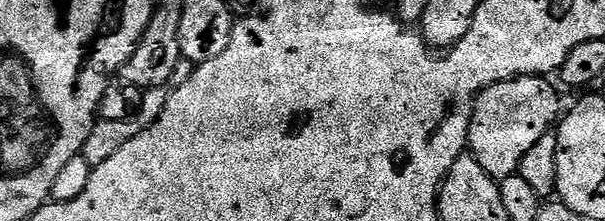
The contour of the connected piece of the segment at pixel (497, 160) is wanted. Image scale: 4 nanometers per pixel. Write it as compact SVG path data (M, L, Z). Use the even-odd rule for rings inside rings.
M520 75L517 79L494 83L475 96L467 145L477 165L481 165L491 179L498 181L516 174L521 157L556 126L561 110L556 84L551 81L537 75Z

